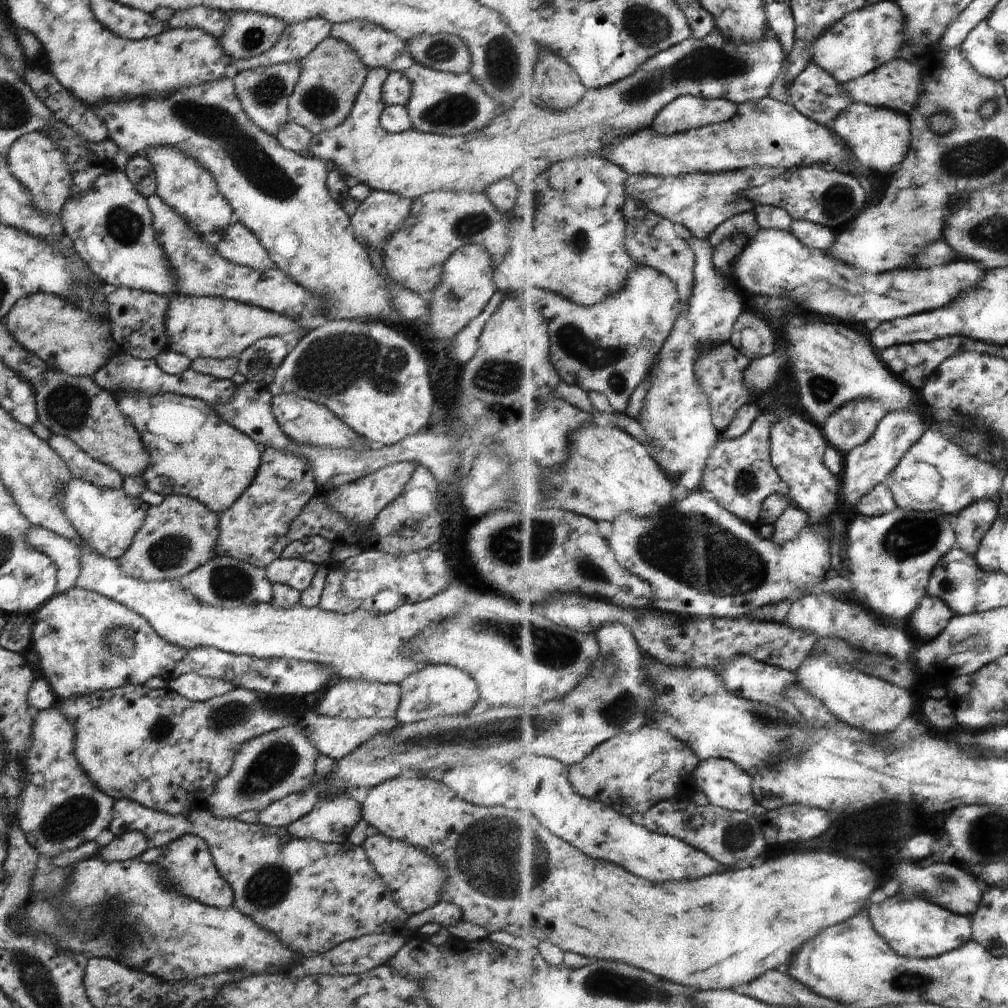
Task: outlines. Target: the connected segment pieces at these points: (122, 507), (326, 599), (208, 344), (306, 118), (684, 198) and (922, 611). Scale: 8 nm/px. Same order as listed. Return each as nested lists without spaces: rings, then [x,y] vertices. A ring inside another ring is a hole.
[[[74,477],[66,484],[64,496],[60,500],[60,510],[66,514],[66,518],[82,536],[82,540],[100,556],[114,560],[120,558],[126,550],[130,550],[136,532],[142,528],[142,522],[148,516],[148,508],[150,505],[142,498],[128,496],[123,488],[100,488],[80,477]]]
[[[368,547],[357,556],[331,565],[317,606],[338,613],[351,613],[358,609],[389,613],[403,604],[418,603],[436,596],[453,583],[454,578],[450,576],[450,567],[442,550],[426,549],[393,555]]]
[[[173,295],[168,301],[168,310],[164,316],[167,348],[188,356],[188,358],[237,358],[240,352],[266,337],[282,337],[296,332],[300,340],[307,331],[286,316],[264,310],[258,306],[242,304],[226,298],[193,297]]]
[[[330,36],[297,63],[300,78],[288,98],[288,116],[313,135],[342,124],[348,118],[369,71],[358,53],[345,42]]]
[[[754,166],[744,170],[730,172],[692,172],[662,178],[652,175],[630,175],[627,182],[627,192],[630,199],[640,200],[652,212],[660,214],[665,219],[687,226],[700,240],[708,240],[728,220],[738,214],[753,211],[756,203],[750,196],[744,196],[746,190],[772,182],[778,176],[784,176],[782,168],[772,166]]]
[[[929,594],[909,619],[909,627],[915,629],[923,641],[936,640],[947,630],[957,614],[944,599]]]

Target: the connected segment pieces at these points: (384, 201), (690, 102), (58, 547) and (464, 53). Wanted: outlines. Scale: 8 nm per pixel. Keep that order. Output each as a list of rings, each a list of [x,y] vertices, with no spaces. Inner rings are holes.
[[[372,191],[358,206],[354,215],[351,216],[351,224],[354,228],[356,240],[370,252],[372,249],[380,251],[384,246],[384,240],[387,240],[404,224],[412,208],[412,199],[404,198],[399,194],[386,191]]]
[[[684,95],[669,104],[656,118],[653,127],[674,136],[703,126],[722,124],[739,114],[740,105],[733,100]]]
[[[31,525],[28,534],[26,534],[25,541],[38,552],[49,556],[52,562],[57,566],[57,593],[63,593],[70,588],[76,587],[76,581],[80,574],[80,546],[74,540],[66,540],[63,536],[52,532],[40,526]]]
[[[446,33],[418,35],[407,40],[408,52],[425,67],[455,75],[470,72],[472,58],[465,42]]]

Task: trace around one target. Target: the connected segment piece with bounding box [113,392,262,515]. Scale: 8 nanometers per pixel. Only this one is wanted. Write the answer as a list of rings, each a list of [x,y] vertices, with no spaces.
[[[130,392],[113,393],[118,410],[126,415],[132,426],[139,432],[142,444],[150,456],[148,468],[138,477],[142,487],[162,496],[184,495],[199,500],[218,515],[228,510],[238,497],[252,484],[262,462],[262,448],[248,438],[244,432],[220,420],[211,404],[200,399],[192,399],[180,394],[154,394],[144,396]]]

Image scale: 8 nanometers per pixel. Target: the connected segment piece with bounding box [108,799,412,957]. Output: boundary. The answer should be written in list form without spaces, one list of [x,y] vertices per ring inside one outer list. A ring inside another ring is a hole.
[[[126,799],[114,800],[112,822],[108,828],[114,836],[130,831],[141,832],[146,836],[149,848],[164,847],[188,833],[200,836],[208,846],[216,870],[232,888],[233,905],[258,926],[275,934],[282,944],[295,950],[301,957],[322,954],[364,935],[401,933],[412,916],[396,906],[388,886],[374,870],[364,849],[349,841],[346,844],[324,844],[312,839],[297,839],[288,834],[286,829],[218,818],[208,808],[193,808],[186,814],[172,816]]]

